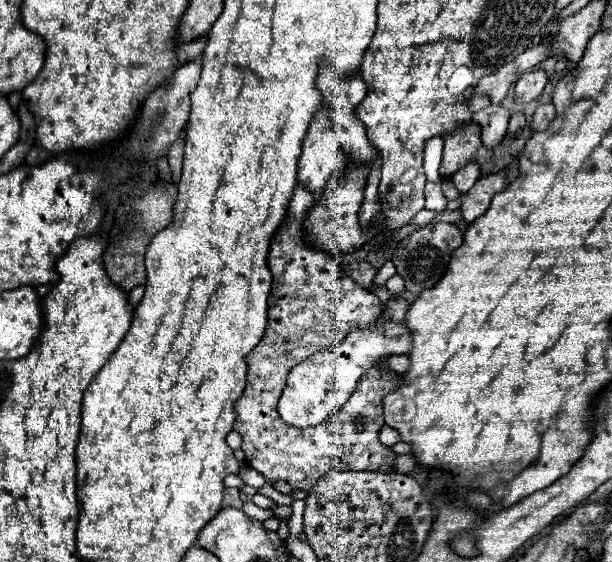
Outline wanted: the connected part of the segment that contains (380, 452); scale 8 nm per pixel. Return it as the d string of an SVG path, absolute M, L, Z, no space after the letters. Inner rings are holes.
M295 186L295 194L289 202L287 208L287 216L283 218L281 226L277 228L277 232L271 238L271 246L269 246L269 254L267 254L267 266L273 274L273 284L271 284L271 296L269 296L269 310L267 310L267 328L263 338L259 340L259 344L247 354L247 386L245 392L241 394L241 398L235 402L235 424L233 430L241 434L243 438L243 452L245 452L245 460L251 468L255 468L257 472L261 472L265 478L269 480L287 480L293 490L305 490L309 492L311 486L329 470L371 470L371 472L393 472L393 462L395 462L395 454L383 446L379 442L379 430L385 424L383 422L383 412L379 406L379 398L375 398L375 404L371 400L371 396L381 396L381 404L383 404L383 396L387 396L387 392L395 390L399 384L399 376L391 370L381 370L377 366L367 370L367 388L357 388L359 392L353 396L359 396L359 406L351 404L345 406L339 414L345 412L345 416L337 416L327 420L327 424L317 424L315 428L295 428L285 424L279 418L277 412L277 402L279 396L287 384L287 374L291 372L291 368L295 364L299 364L301 360L307 360L311 354L315 354L321 348L327 348L329 344L339 344L351 330L355 328L365 328L369 324L375 324L375 320L379 318L379 314L383 312L383 304L381 300L371 292L361 288L355 280L351 280L337 264L337 260L327 254L327 252L317 252L315 248L309 248L303 238L301 238L301 230L303 228L303 218L307 216L307 212L311 210L315 202L315 196L311 192L307 192L303 186ZM357 412L363 418L365 428L357 430Z

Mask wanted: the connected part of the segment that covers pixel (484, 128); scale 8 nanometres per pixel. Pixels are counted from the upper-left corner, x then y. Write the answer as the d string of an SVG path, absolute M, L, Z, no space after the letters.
M491 104L473 114L473 122L477 126L481 126L481 138L487 148L493 148L501 142L501 138L507 132L509 118L511 118L511 112L499 104L497 106Z

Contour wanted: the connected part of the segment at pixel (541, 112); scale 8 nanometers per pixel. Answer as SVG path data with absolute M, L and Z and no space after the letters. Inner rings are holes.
M541 104L535 114L533 114L533 120L531 120L531 128L533 130L547 130L549 122L555 118L555 108L553 104Z

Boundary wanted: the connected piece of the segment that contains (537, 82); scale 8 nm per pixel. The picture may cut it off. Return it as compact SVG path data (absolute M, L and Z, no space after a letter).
M545 72L523 74L515 84L515 102L523 104L523 102L535 100L543 92L545 84L547 84L547 74Z

